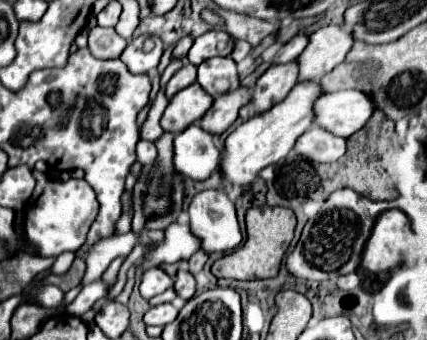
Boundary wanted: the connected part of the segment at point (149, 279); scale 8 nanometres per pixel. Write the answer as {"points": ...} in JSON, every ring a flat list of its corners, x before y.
{"points":[[153,267,141,279,141,297,143,299,151,299,151,297,163,293,165,289,169,289,171,285,173,285,171,277,163,269]]}

